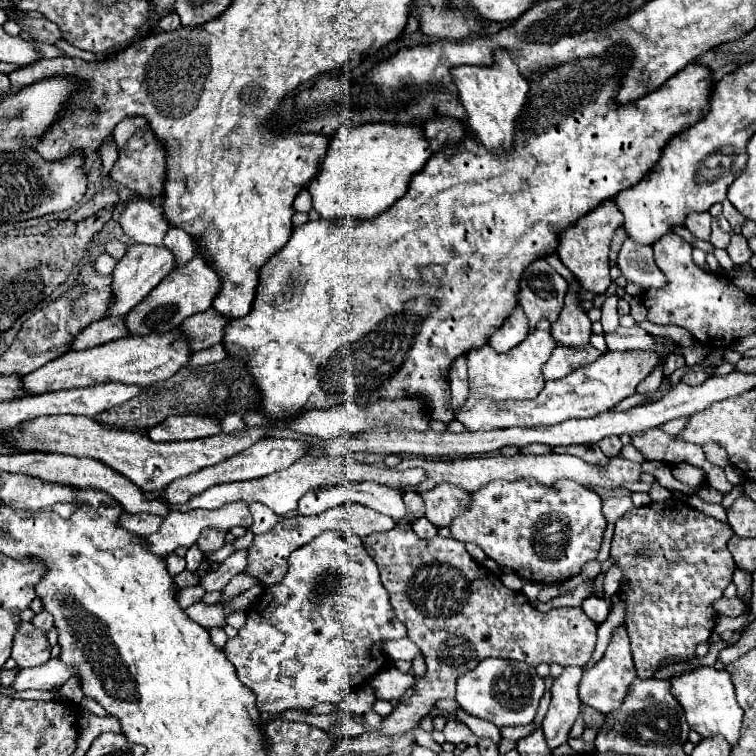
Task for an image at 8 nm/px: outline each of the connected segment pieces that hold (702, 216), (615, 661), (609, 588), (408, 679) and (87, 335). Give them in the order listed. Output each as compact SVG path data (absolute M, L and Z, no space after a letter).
M693 213L689 221L685 221L685 227L703 241L709 241L711 237L711 215L709 213Z
M621 633L621 637L617 637L617 641L609 643L601 661L583 673L583 677L579 681L579 697L585 705L593 705L593 709L607 715L607 713L617 711L621 707L635 677L637 677L637 673L635 673L635 665L631 659L629 637L627 637L627 633Z
M613 565L605 575L603 588L604 597L606 598L604 599L610 603L610 609L613 605L611 604L609 597L618 592L618 588L622 577L622 570L618 565Z
M389 665L389 669L381 669L381 673L377 673L377 677L373 677L371 687L373 687L377 699L399 701L403 697L403 693L413 685L413 681L415 681L413 675L401 673L393 665Z
M107 317L107 319L99 319L93 321L91 325L87 325L85 329L81 329L71 343L71 351L79 351L79 349L91 349L115 339L121 339L127 335L123 317Z

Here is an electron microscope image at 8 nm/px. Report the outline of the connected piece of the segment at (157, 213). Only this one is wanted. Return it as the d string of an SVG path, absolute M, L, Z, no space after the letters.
M147 199L127 203L123 215L119 217L119 223L135 243L163 245L163 239L169 231L169 225L163 221L159 201Z

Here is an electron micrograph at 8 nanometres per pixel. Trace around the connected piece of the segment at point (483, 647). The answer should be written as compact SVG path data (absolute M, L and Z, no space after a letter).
M397 523L393 529L385 533L373 533L363 539L367 553L377 561L381 571L383 587L391 597L391 605L397 613L397 619L407 627L407 637L419 645L427 663L427 675L417 681L417 689L411 699L403 699L391 715L381 719L381 725L375 729L383 735L401 735L417 725L421 717L433 711L437 699L453 697L455 693L455 679L459 673L473 669L479 661L487 657L499 659L515 659L527 665L539 663L559 663L559 665L587 665L595 643L597 643L597 625L579 609L579 607L561 607L551 609L547 613L535 609L529 599L521 591L507 589L501 579L479 565L465 545L451 537L433 539L419 539L411 525Z

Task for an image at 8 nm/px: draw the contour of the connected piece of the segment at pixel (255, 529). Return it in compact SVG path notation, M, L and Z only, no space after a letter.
M251 502L249 509L253 516L253 525L249 531L255 535L269 533L269 529L273 529L277 525L277 521L283 519L281 515L275 514L270 508L259 502Z

